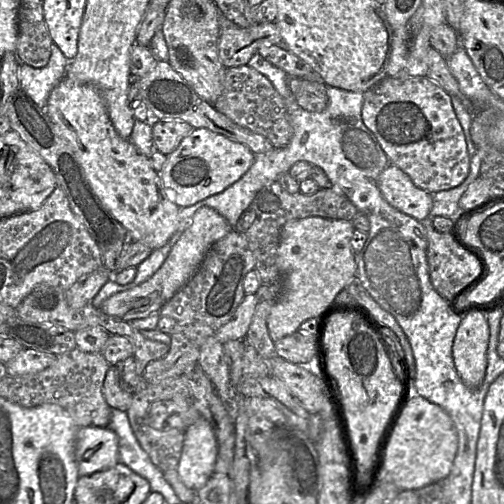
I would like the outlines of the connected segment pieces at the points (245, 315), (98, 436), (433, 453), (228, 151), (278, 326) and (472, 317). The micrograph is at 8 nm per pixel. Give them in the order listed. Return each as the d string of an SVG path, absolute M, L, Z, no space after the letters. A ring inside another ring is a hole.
M246 294L238 306L234 316L224 324L217 334L223 344L229 340L241 340L246 337L257 305L255 294Z
M108 427L78 428L75 443L75 459L79 477L89 476L116 466L118 436Z
M411 393L387 444L378 483L390 481L405 491L440 481L449 475L457 448L457 433L449 414L439 405Z
M195 128L167 155L160 171L167 198L180 207L192 206L238 181L251 167L255 154L244 144L207 128Z
M317 216L285 224L277 249L277 266L283 285L267 318L268 332L275 343L297 332L304 321L340 306L341 303L334 302L335 298L356 275L356 253L350 245L354 232L351 221Z
M472 311L462 316L452 346L455 369L470 389L479 388L486 374L490 337L487 313Z

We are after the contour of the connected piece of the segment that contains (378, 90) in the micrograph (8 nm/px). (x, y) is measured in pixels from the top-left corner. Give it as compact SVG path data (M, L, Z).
M427 76L386 77L364 93L361 112L389 163L405 172L413 183L431 193L463 183L470 154L451 96Z

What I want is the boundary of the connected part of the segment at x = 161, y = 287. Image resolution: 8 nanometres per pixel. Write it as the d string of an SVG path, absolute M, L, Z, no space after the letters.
M206 206L199 208L192 217L191 225L172 245L162 266L145 282L106 299L100 310L110 317L126 322L147 318L159 312L194 275L211 246L225 237L232 229L229 222L216 210Z

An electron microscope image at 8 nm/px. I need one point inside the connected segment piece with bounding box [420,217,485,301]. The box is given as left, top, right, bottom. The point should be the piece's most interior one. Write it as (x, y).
(452, 267)

